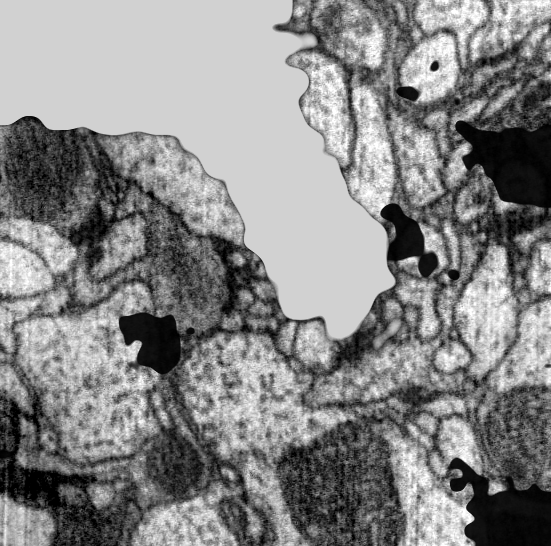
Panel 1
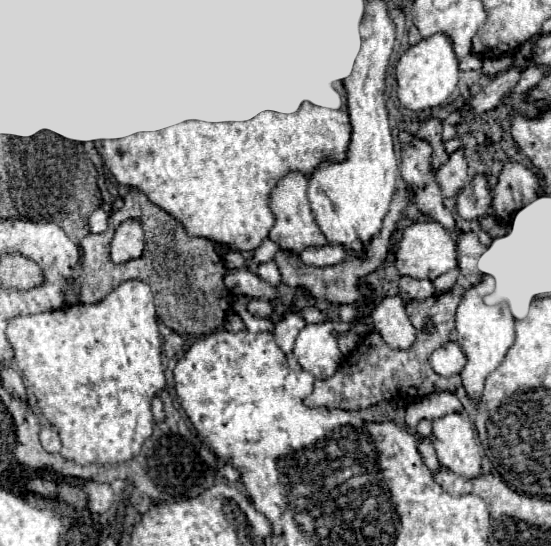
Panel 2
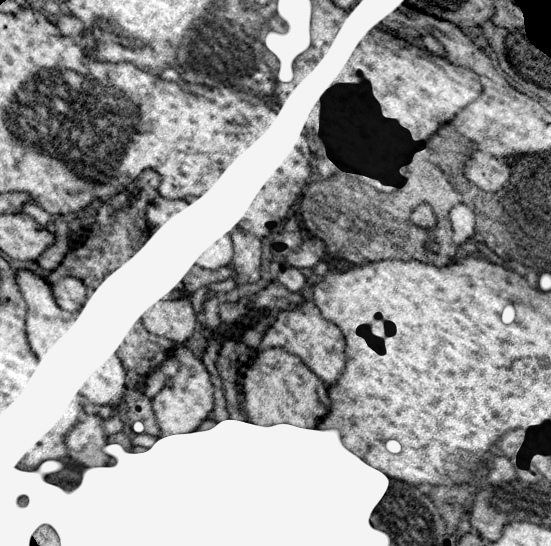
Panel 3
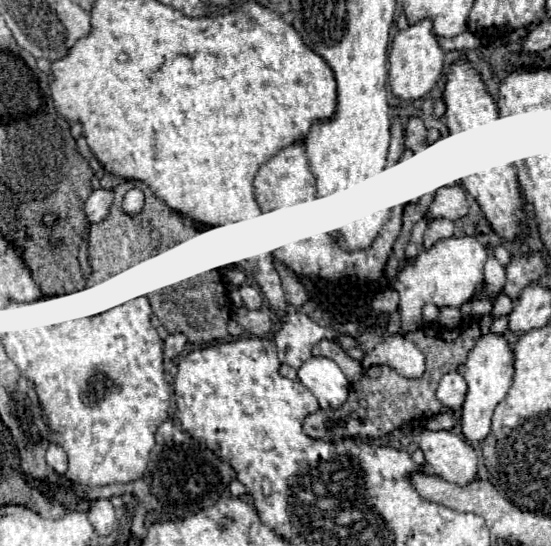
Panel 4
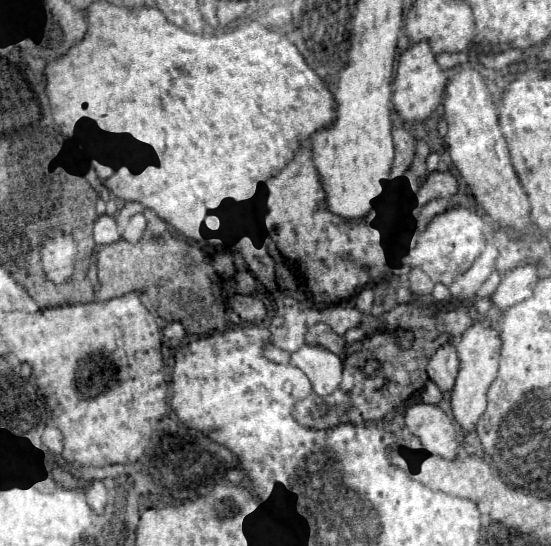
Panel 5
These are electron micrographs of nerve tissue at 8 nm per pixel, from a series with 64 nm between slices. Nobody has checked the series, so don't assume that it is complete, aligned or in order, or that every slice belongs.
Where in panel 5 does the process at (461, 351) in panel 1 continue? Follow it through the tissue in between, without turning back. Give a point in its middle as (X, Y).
(445, 366)

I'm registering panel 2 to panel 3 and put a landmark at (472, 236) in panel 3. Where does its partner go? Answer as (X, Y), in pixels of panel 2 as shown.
(103, 203)

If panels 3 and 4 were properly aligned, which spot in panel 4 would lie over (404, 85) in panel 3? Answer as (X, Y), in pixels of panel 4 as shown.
(65, 369)

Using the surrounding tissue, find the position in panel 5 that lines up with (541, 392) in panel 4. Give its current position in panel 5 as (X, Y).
(534, 365)

